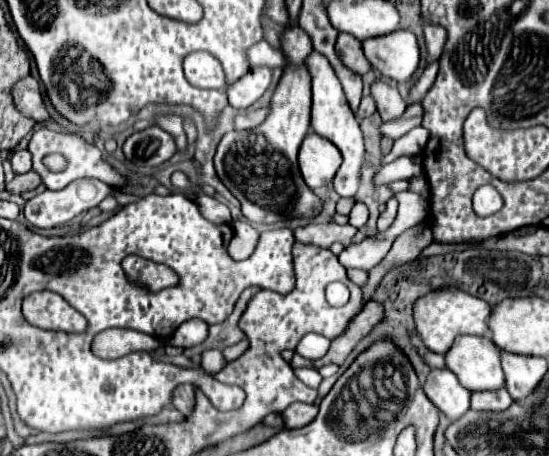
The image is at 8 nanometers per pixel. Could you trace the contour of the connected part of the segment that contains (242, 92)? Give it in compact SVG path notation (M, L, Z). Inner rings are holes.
M266 66L252 68L250 74L236 80L236 92L234 90L228 92L230 106L236 106L236 108L252 106L266 92L270 82L272 82L272 68L266 68Z

